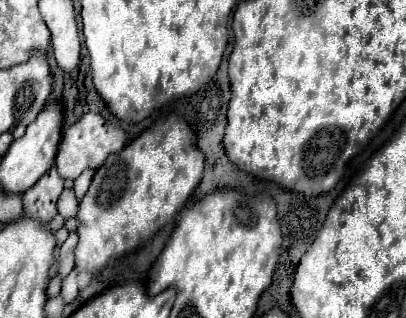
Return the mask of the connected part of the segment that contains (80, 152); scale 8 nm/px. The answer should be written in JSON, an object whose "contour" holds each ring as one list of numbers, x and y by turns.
{"contour":[[84,114,74,126,64,130,64,138,62,138,62,144,60,144,60,150,56,156,58,174,64,180,66,178,76,180,82,174,82,170,86,170,86,168,98,170,104,164,106,156,120,152,126,146,126,142,128,142,126,130,122,130,114,120,106,120,100,114]]}

